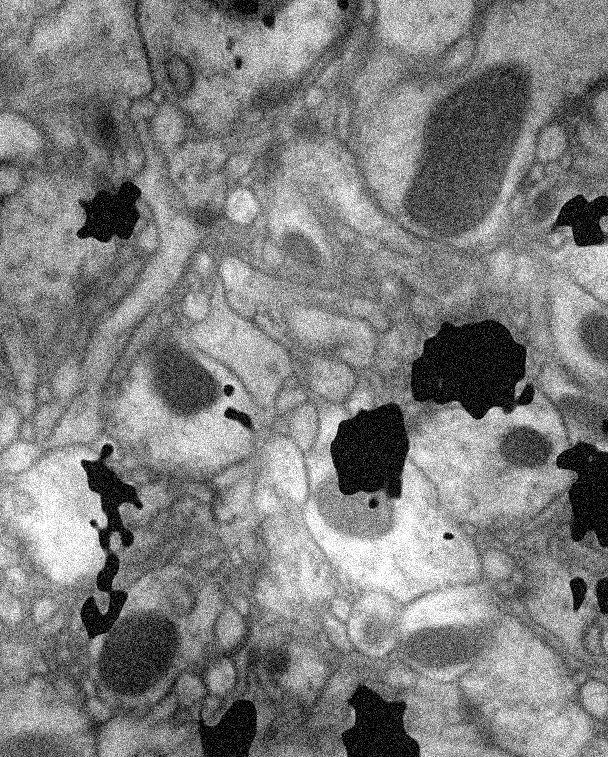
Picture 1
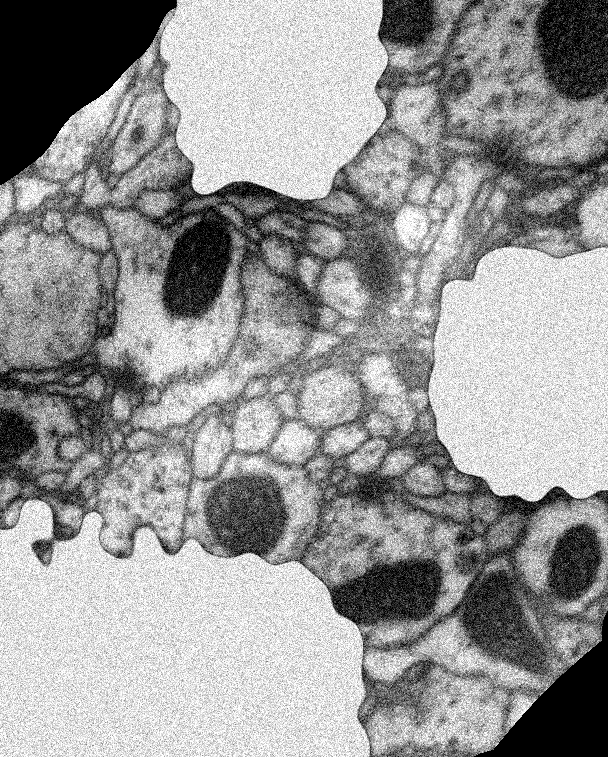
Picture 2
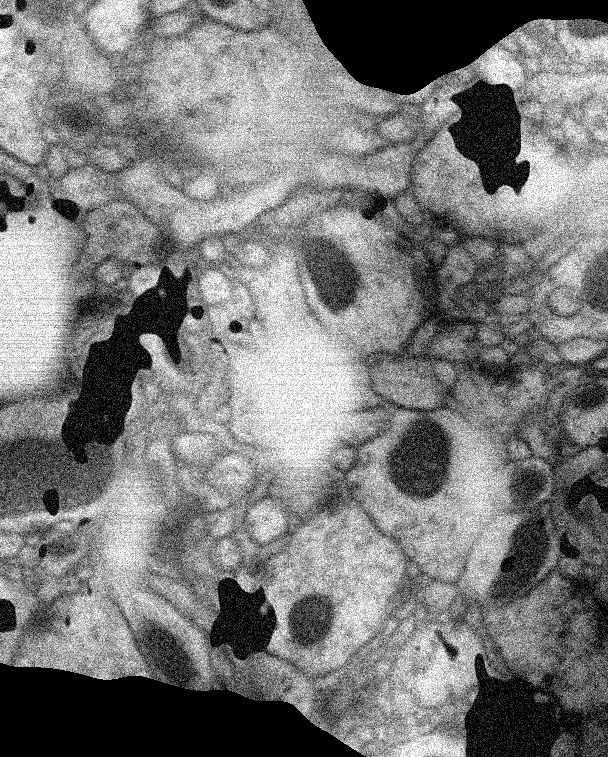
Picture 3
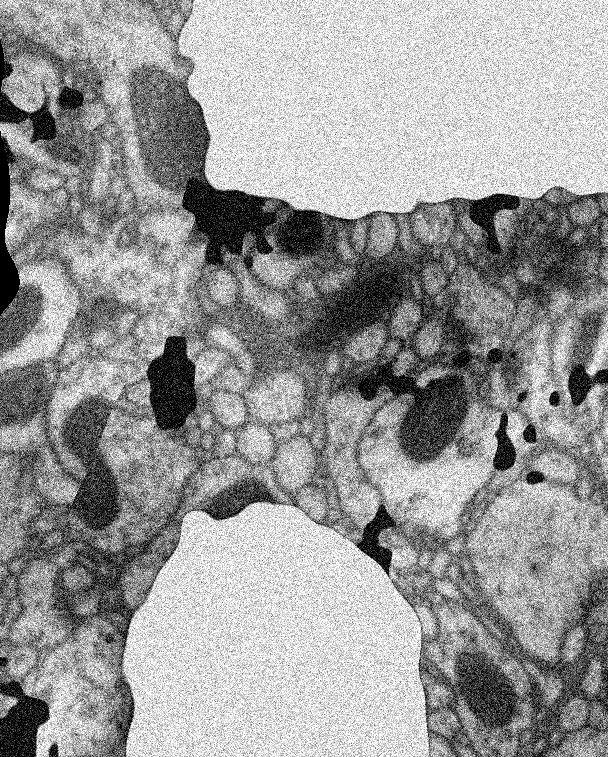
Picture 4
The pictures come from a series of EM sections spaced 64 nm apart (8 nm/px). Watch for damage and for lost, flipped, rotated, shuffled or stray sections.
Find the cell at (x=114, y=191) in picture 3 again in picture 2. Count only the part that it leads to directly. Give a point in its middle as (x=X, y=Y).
(x=415, y=113)

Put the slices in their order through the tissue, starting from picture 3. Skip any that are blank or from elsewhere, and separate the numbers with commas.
3, 1, 2, 4

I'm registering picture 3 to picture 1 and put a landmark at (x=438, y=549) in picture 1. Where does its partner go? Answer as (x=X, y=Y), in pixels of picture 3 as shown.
(x=440, y=540)

